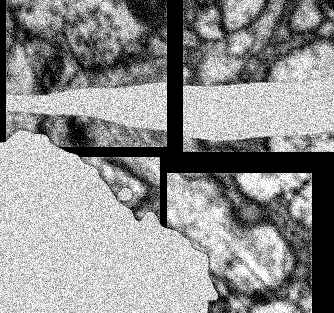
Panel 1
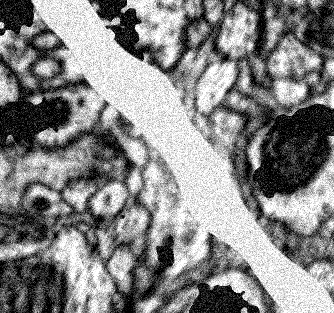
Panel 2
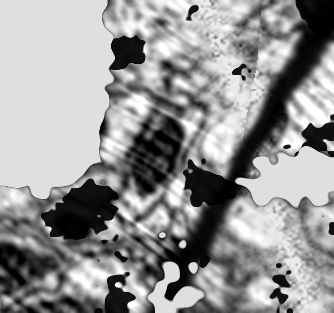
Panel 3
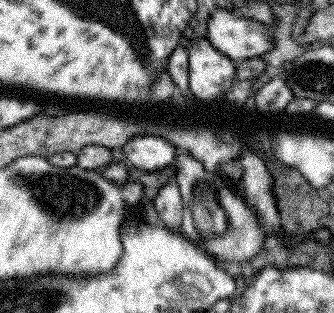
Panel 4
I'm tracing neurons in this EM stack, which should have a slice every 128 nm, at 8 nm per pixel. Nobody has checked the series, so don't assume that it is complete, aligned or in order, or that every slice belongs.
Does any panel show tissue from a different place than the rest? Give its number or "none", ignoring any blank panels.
none

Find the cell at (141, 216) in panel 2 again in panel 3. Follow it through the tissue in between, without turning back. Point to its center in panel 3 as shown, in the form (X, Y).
(180, 229)

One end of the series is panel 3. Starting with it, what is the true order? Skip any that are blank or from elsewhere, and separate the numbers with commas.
3, 2, 4, 1

